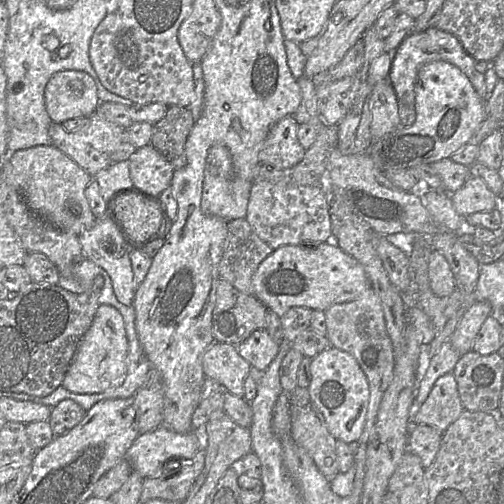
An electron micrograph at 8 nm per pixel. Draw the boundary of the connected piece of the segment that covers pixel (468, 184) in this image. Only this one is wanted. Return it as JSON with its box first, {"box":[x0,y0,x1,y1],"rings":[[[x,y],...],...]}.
{"box":[450,175,498,217],"rings":[[[471,175],[460,189],[450,193],[450,198],[454,209],[462,217],[475,212],[490,211],[498,206],[498,196],[477,175]]]}

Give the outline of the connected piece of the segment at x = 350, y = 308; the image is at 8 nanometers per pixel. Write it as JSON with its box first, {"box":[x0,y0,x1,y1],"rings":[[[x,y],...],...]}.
{"box":[325,285,395,440],"rings":[[[369,285],[361,295],[350,302],[334,304],[325,310],[326,336],[330,344],[351,354],[364,371],[370,389],[366,414],[365,433],[367,440],[379,410],[382,396],[390,385],[395,366],[395,351],[386,329],[381,302]]]}

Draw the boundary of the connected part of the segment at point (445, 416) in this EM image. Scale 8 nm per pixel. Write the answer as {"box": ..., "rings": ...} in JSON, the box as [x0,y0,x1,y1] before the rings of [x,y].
{"box":[412,373,464,432],"rings":[[[446,373],[436,380],[412,421],[444,432],[459,418],[464,409],[454,374]]]}

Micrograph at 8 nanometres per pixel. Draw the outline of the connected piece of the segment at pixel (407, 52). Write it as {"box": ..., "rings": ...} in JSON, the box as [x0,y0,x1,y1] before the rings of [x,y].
{"box":[388,27,488,106],"rings":[[[429,27],[426,30],[408,35],[394,52],[388,80],[393,86],[398,102],[415,106],[415,82],[418,70],[424,64],[443,60],[458,67],[470,80],[478,95],[485,101],[488,97],[484,74],[475,67],[475,59],[466,52],[460,40],[450,32]]]}

